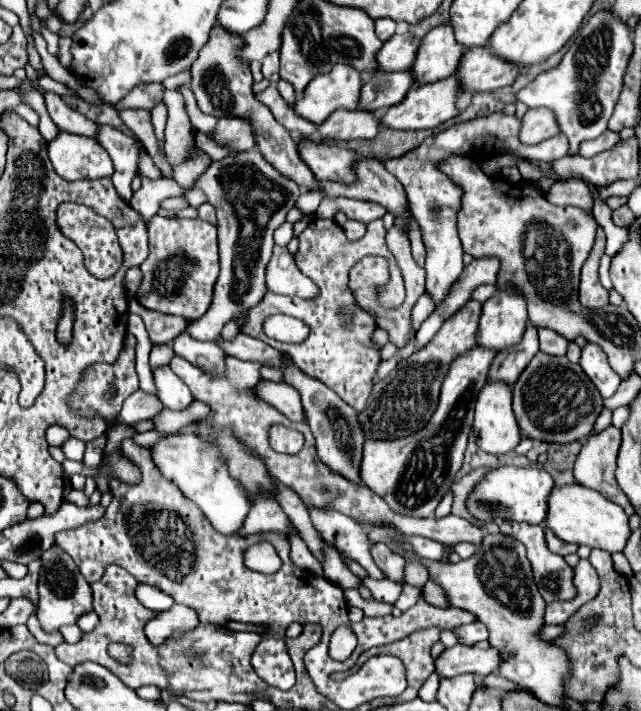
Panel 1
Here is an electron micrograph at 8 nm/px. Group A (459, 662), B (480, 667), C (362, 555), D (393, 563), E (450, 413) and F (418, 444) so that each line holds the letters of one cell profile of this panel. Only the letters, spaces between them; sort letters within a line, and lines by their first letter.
A B
C
D
E F

